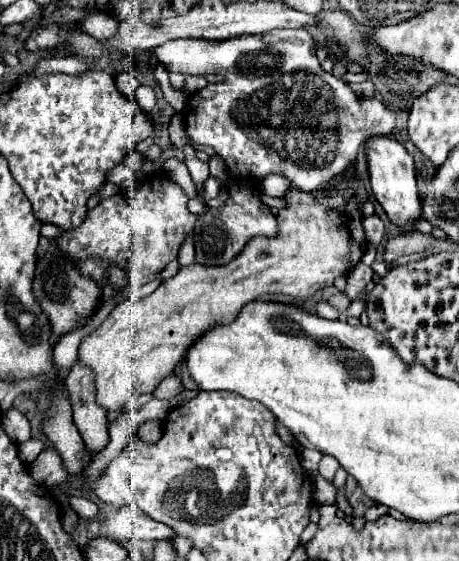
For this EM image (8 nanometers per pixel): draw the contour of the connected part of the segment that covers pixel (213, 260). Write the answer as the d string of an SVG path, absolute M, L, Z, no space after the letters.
M232 184L228 188L230 198L222 208L208 208L196 222L194 230L194 246L196 246L196 262L204 266L222 266L234 260L242 248L254 238L254 236L266 236L276 238L278 236L278 224L276 216L270 212L266 204L260 200L260 190L254 186L242 186Z

